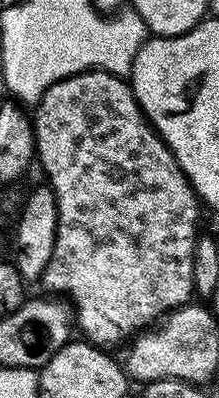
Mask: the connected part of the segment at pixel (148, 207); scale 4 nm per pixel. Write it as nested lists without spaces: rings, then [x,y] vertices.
[[[101,68],[96,70],[84,70],[80,74],[74,74],[71,78],[61,78],[56,84],[52,84],[42,93],[41,100],[33,107],[32,121],[34,123],[34,148],[36,151],[37,165],[42,165],[42,170],[47,174],[48,184],[54,189],[56,196],[56,204],[58,205],[58,231],[56,232],[56,248],[52,248],[52,260],[48,260],[48,268],[44,268],[40,279],[41,285],[46,285],[51,295],[61,296],[68,300],[72,307],[73,317],[76,319],[76,326],[82,329],[81,337],[85,341],[103,348],[114,348],[117,342],[125,343],[127,340],[133,339],[135,336],[142,333],[143,330],[155,325],[159,320],[166,317],[172,310],[178,310],[181,306],[187,305],[191,301],[192,295],[195,293],[193,284],[193,252],[194,246],[197,244],[200,235],[198,228],[198,206],[200,207],[200,199],[190,186],[190,181],[184,176],[184,172],[180,168],[180,164],[176,160],[176,156],[168,148],[168,144],[154,130],[154,125],[146,119],[146,113],[140,108],[140,104],[136,100],[133,90],[130,89],[130,83],[125,77],[109,74],[107,70]]]

